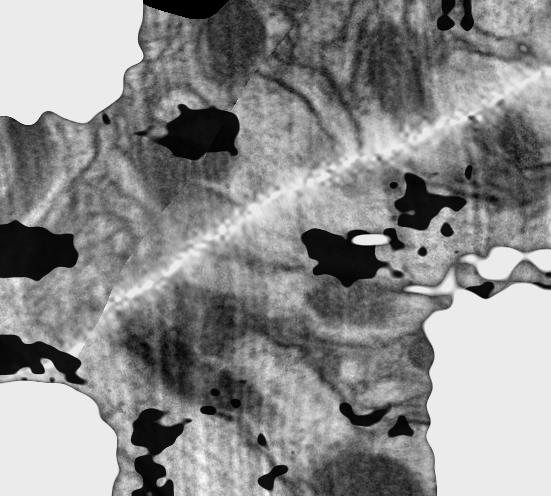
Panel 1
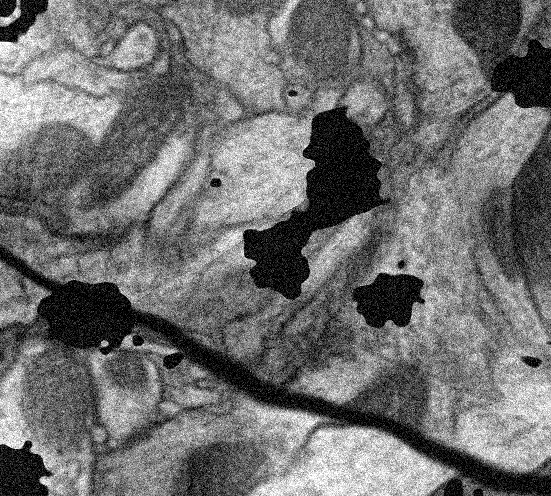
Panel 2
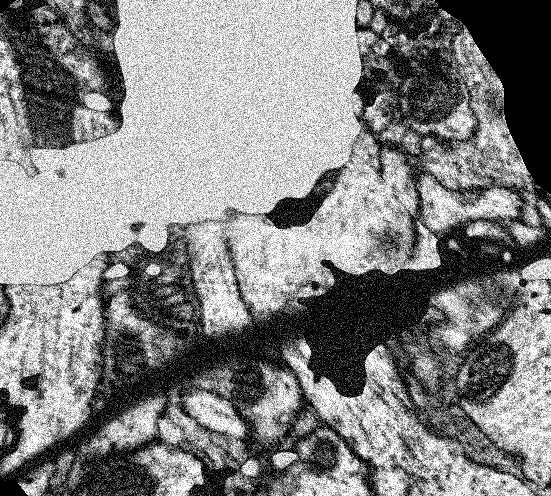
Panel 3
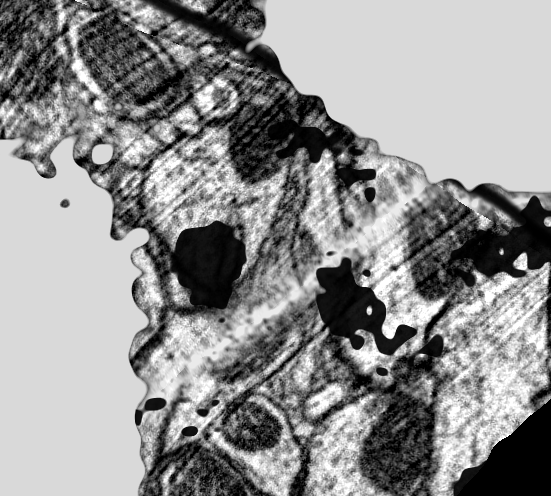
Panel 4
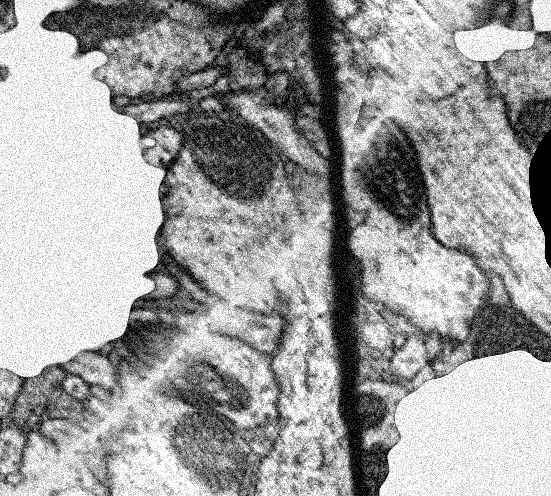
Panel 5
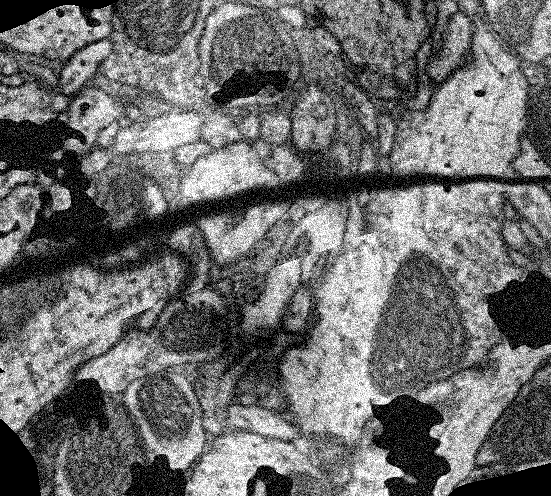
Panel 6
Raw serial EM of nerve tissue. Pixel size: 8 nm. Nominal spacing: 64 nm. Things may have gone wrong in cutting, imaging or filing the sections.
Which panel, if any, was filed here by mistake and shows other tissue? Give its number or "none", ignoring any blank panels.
none

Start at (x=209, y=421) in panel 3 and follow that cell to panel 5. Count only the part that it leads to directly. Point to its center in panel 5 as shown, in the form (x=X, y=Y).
(x=406, y=365)

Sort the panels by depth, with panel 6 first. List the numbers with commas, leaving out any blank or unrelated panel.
6, 4, 2, 5, 1, 3

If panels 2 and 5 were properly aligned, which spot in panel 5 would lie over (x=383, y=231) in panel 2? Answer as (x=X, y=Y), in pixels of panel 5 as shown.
(x=286, y=94)

